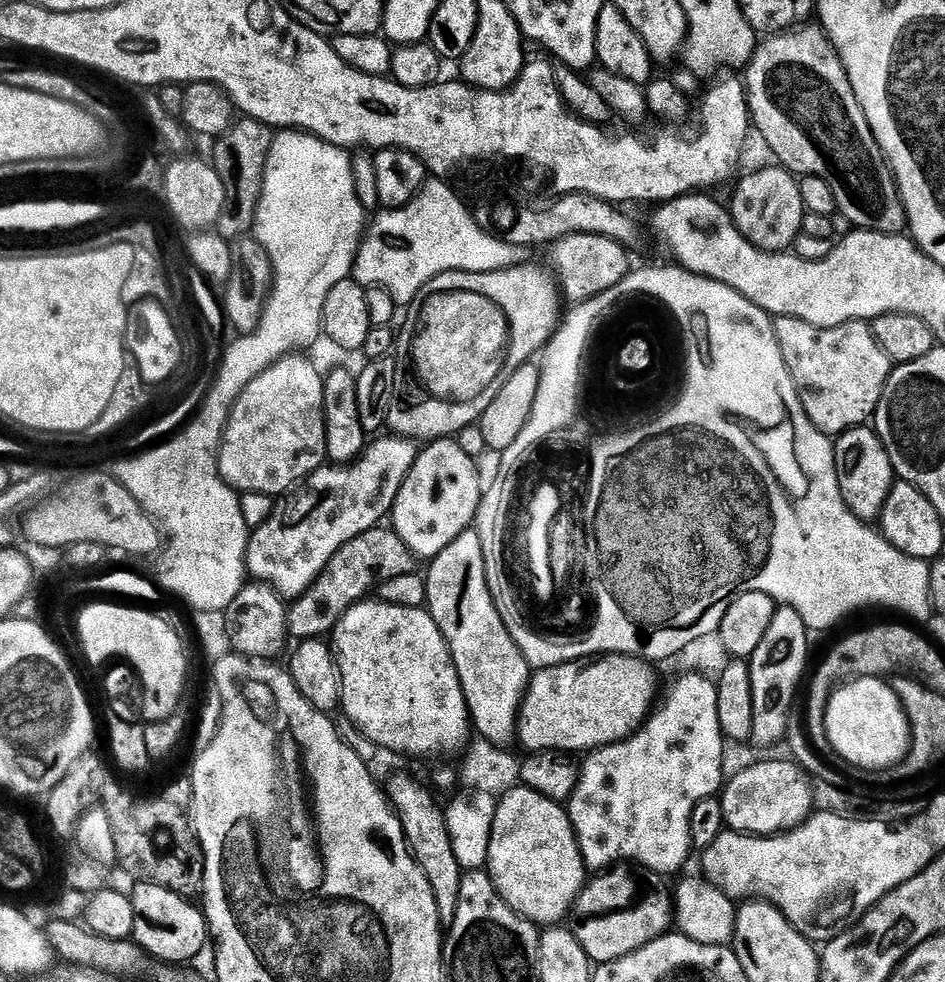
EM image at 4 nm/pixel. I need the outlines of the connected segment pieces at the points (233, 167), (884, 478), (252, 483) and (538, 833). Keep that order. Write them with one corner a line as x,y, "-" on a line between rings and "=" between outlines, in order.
248,118
243,122
245,124
241,128
233,127
217,143
221,144
216,148
216,160
214,159
216,173
224,179
224,188
228,192
230,201
230,212
233,212
233,216
225,214
220,217
218,232
232,242
247,237
253,231
264,190
264,173
268,167
268,154
272,150
274,139
273,129
262,121
=
872,426
852,428
835,441
834,447
836,471
840,474
840,489
846,506
859,520
879,521
894,483
892,463
884,442
880,439
880,433
=
289,354
283,356
280,360
275,360
274,363
268,365
263,372
257,372
250,383
241,390
239,396
235,397
234,403
231,405
232,413
229,416
228,425
225,426
218,459
220,462
220,475
223,476
228,485
236,489
237,493
261,492
273,498
280,498
285,494
291,493
293,489
297,487
296,480
300,480
299,482
307,481
318,469
325,467
328,454
328,418
324,412
325,377
322,375
322,372
320,376
319,370
316,369
315,362
307,360
304,356
307,355
=
523,786
511,788
499,797
486,871
503,900
520,916
537,926
567,921
586,887
586,865
565,805

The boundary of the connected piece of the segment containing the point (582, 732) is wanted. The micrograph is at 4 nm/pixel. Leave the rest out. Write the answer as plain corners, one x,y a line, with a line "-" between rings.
605,655
583,666
579,668
582,666
576,662
561,664
537,671
529,679
518,725
519,743
524,743
529,753
587,753
627,740
649,719
660,688
652,669
655,667
649,661
639,656

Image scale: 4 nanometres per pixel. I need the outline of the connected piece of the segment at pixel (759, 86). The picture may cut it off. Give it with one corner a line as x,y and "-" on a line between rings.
819,27
807,28
769,35
756,49
751,64
746,68
751,123
768,143
769,150
780,159
777,161
789,172
800,174
810,169
811,175
827,180
834,190
839,215
844,215
852,226
873,232
903,233
908,224
908,211
904,209
896,176
872,132
864,107
856,96
855,86
844,68
844,61
836,55
836,48

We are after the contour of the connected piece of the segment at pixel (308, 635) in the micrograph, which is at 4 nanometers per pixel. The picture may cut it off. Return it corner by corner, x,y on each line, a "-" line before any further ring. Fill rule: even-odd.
377,526
366,530
362,535
346,542
346,546
342,546
342,550
338,550
338,554
334,554
334,558
330,558
328,567
322,570
318,579
298,599
291,601
288,610
289,633
297,641
324,638
327,637
327,632
328,635
335,633
338,622
346,614
346,610
361,603
371,593
368,592
371,588
373,591
379,589
381,584
390,582
394,578
413,575
417,571
416,563
418,563
418,557
412,551
412,547
391,527

